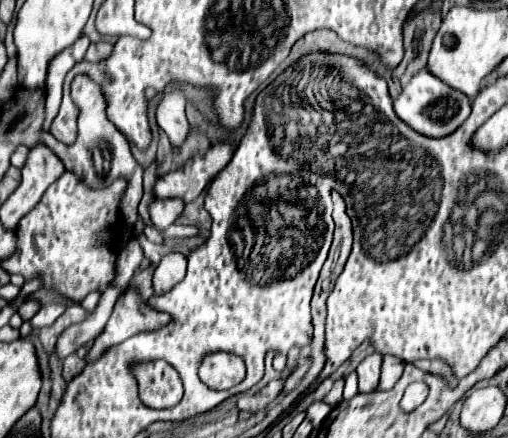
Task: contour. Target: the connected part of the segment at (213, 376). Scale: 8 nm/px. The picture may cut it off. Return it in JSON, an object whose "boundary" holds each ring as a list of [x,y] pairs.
{"boundary":[[[219,351],[204,357],[198,369],[198,375],[209,388],[227,390],[243,381],[245,363],[237,355]]]}

